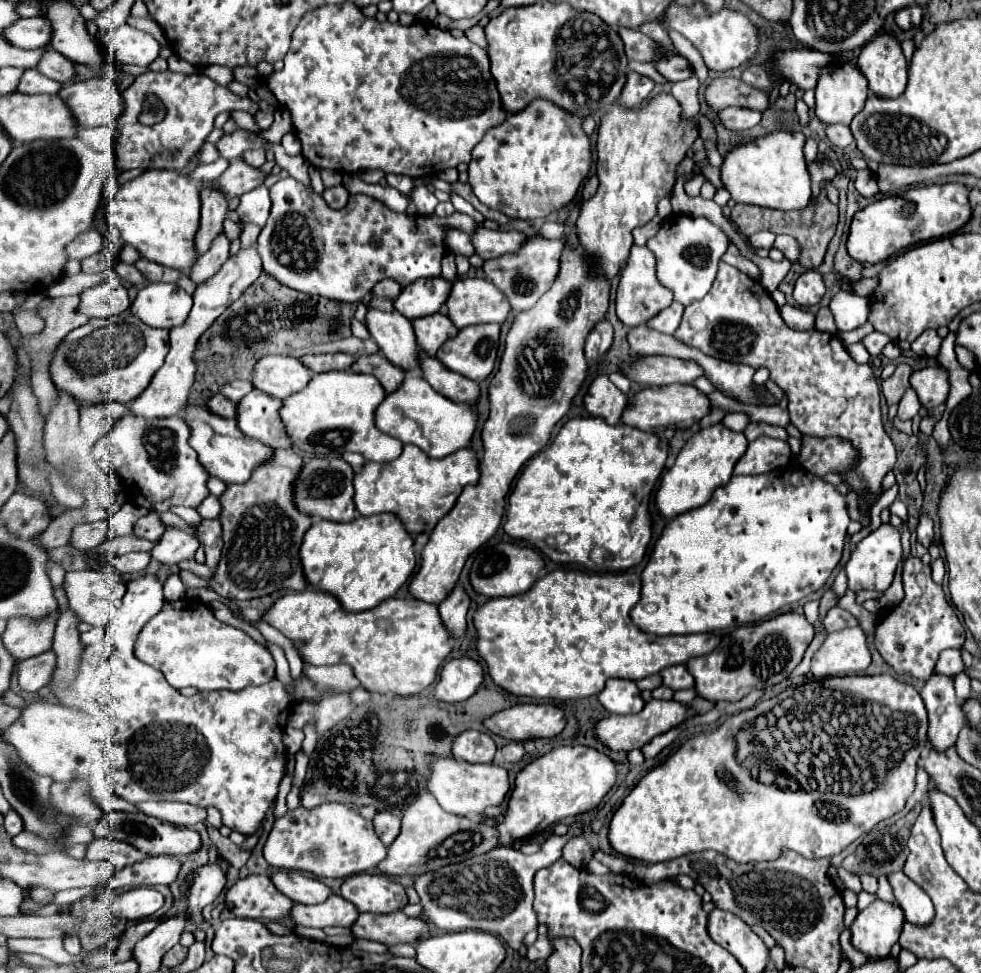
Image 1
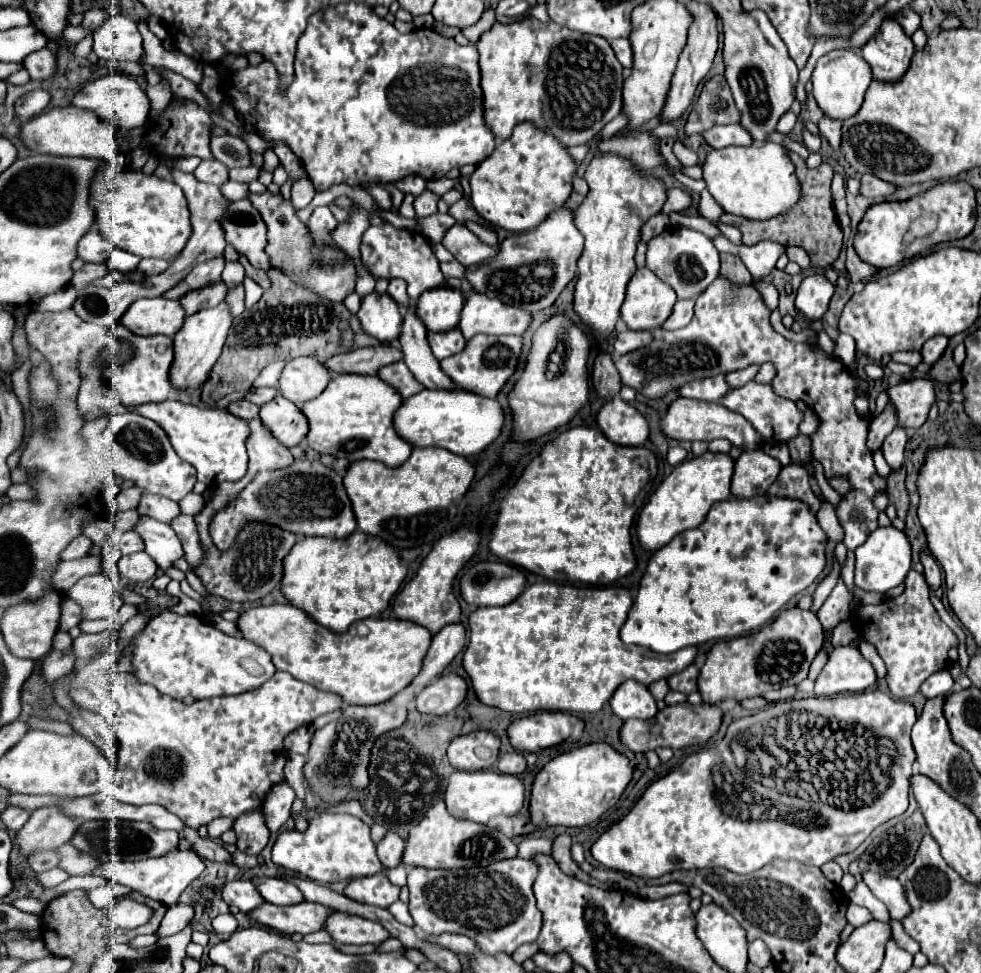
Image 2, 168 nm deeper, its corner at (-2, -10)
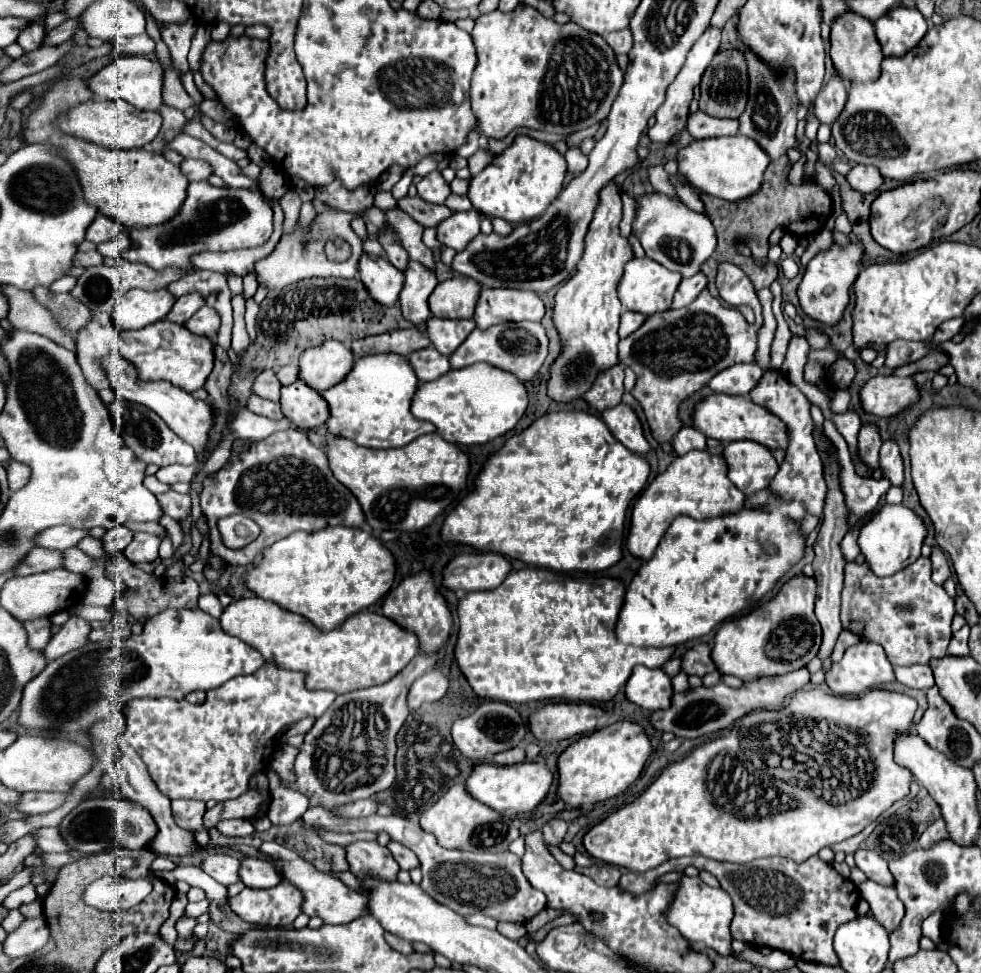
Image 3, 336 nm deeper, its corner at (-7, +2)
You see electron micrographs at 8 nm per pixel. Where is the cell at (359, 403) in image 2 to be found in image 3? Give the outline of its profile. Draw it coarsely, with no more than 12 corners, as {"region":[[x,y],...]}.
{"region":[[363,356],[321,392],[327,432],[401,448],[435,432],[407,358]]}

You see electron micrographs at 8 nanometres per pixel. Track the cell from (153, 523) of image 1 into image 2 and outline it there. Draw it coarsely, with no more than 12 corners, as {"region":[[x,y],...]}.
{"region":[[128,530],[120,538],[120,552],[134,554],[144,548],[136,532]]}

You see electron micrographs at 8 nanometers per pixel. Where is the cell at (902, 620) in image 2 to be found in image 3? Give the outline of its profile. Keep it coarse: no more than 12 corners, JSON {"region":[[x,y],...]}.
{"region":[[929,558],[889,578],[845,566],[843,628],[891,664],[929,664],[953,636],[953,598]]}

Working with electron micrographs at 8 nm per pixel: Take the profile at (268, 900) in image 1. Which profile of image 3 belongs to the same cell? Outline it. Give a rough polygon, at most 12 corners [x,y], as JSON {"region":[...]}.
{"region":[[207,856],[201,868],[219,884],[239,882],[237,856]]}

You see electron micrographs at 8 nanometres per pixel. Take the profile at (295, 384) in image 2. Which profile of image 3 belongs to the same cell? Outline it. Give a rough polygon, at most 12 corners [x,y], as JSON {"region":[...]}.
{"region":[[335,340],[299,356],[299,378],[321,392],[353,366],[349,346]]}

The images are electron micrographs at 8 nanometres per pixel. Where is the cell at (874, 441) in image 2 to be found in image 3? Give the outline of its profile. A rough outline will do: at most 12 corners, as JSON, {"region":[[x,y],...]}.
{"region":[[875,422],[859,430],[859,452],[865,464],[879,468],[881,434]]}

